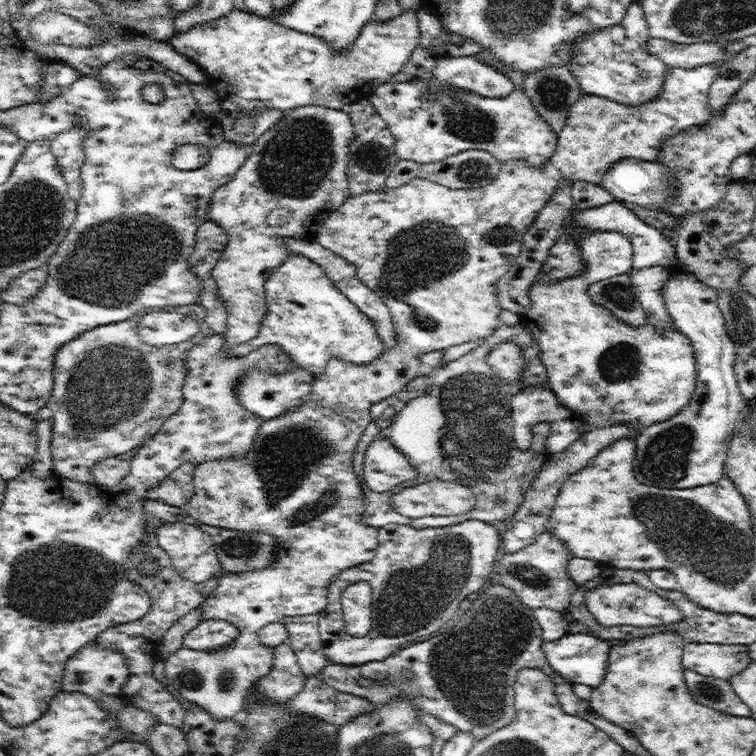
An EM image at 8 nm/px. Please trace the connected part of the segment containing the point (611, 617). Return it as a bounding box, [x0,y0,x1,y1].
[585,584,683,628]

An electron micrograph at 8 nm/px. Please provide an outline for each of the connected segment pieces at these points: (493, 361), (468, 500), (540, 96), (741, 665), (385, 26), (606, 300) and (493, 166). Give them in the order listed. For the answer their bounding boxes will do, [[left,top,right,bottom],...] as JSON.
[[487,342,525,384],[391,480,475,518],[521,64,581,134],[683,642,751,680],[167,6,419,114],[587,272,647,326],[385,150,503,190]]

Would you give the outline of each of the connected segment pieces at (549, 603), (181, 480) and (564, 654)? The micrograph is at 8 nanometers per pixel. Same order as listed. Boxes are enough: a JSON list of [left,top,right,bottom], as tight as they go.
[[493,532,579,614],[147,462,195,508],[541,634,609,688]]

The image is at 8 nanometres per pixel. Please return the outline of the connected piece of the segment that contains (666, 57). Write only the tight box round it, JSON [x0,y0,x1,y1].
[647,38,727,68]

